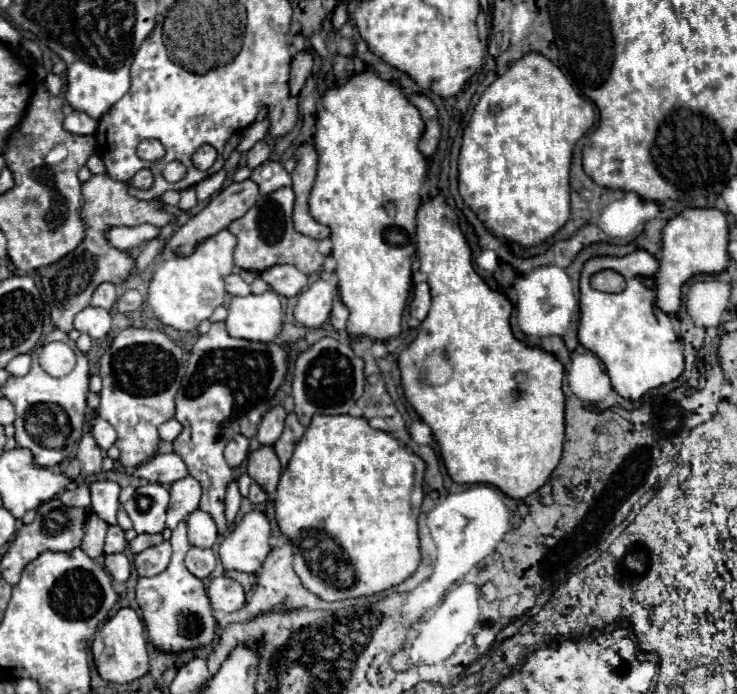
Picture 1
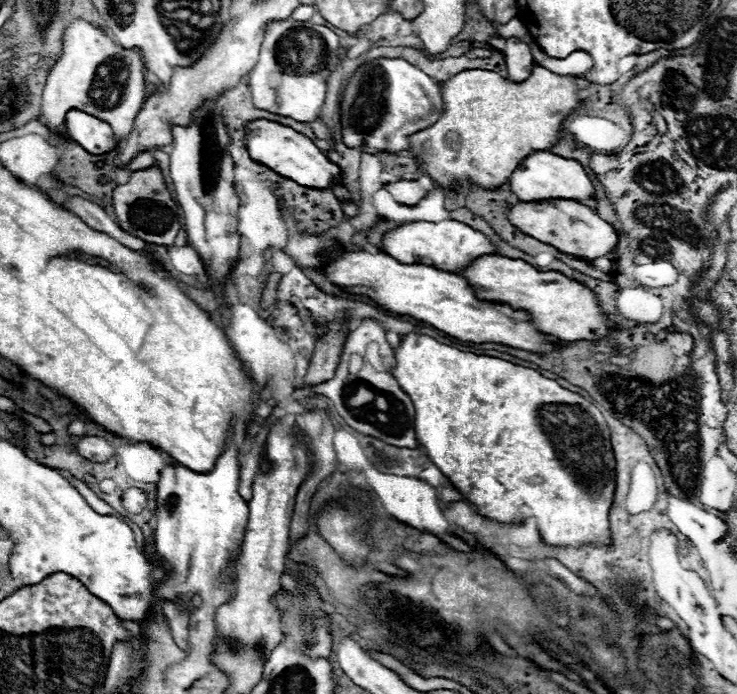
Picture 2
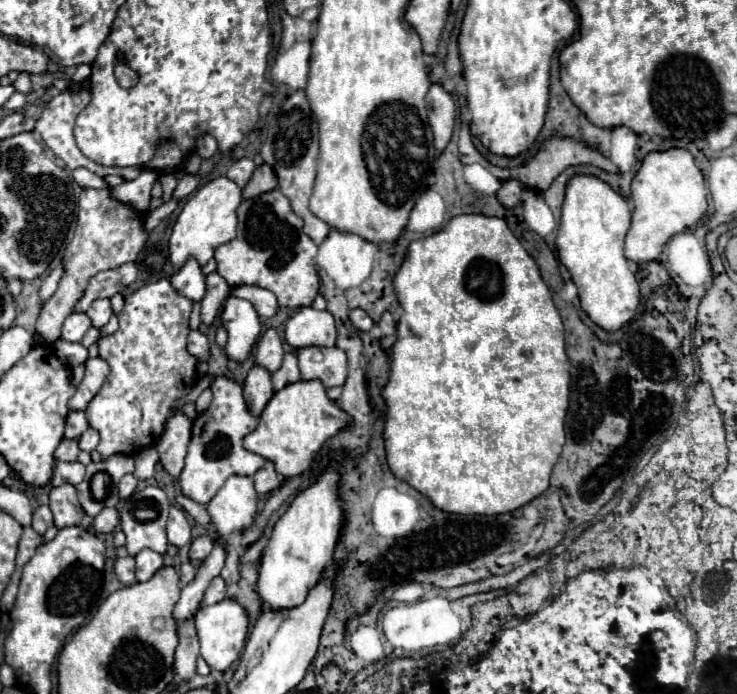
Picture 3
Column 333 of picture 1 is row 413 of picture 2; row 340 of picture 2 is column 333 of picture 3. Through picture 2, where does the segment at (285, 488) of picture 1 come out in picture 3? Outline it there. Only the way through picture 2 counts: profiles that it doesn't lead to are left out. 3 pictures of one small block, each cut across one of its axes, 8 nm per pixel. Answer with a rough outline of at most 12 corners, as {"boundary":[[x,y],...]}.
{"boundary":[[320,380],[276,392],[244,448],[292,478],[352,424]]}

